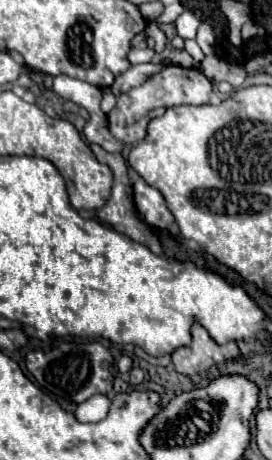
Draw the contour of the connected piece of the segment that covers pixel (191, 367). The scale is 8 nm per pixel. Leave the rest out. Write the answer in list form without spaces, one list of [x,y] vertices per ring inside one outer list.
[[[192,325],[192,343],[180,347],[172,353],[172,363],[182,375],[198,375],[208,371],[216,363],[224,363],[236,359],[240,355],[236,341],[228,341],[226,345],[218,345],[208,331],[200,325]]]

